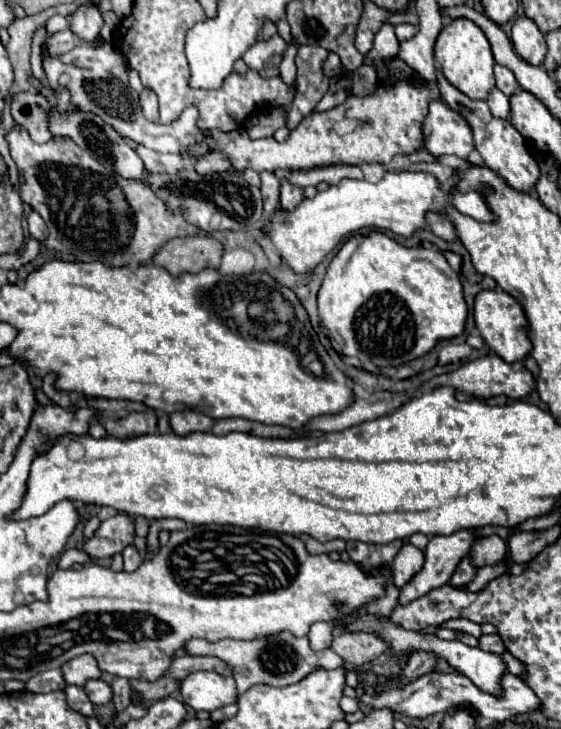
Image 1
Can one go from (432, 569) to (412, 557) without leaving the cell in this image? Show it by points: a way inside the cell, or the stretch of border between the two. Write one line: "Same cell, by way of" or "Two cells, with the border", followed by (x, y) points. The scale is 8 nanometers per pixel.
Two cells, with the border (400, 589), (423, 568), (424, 551)

